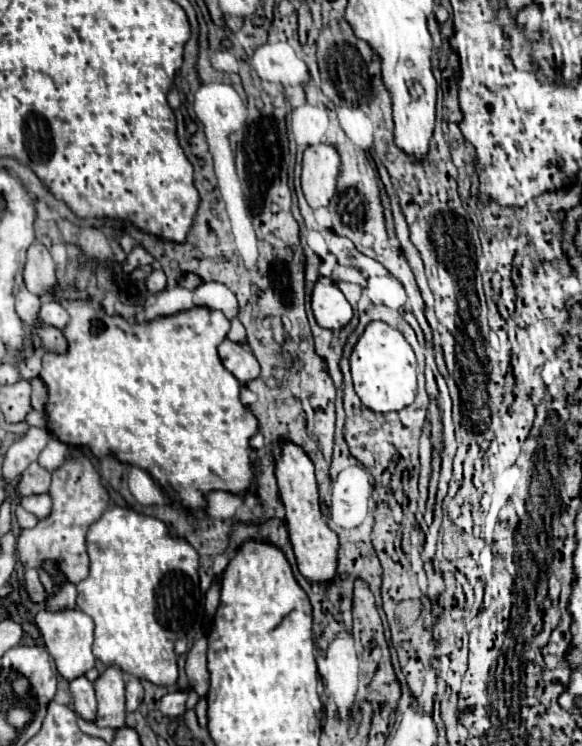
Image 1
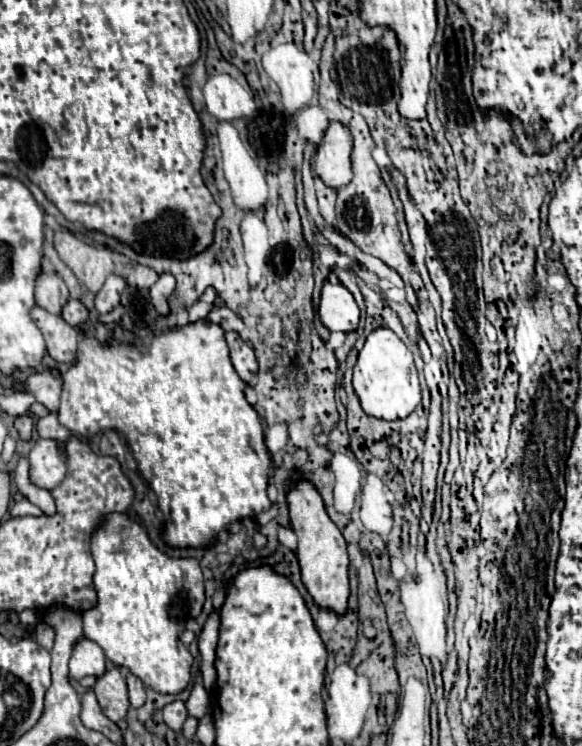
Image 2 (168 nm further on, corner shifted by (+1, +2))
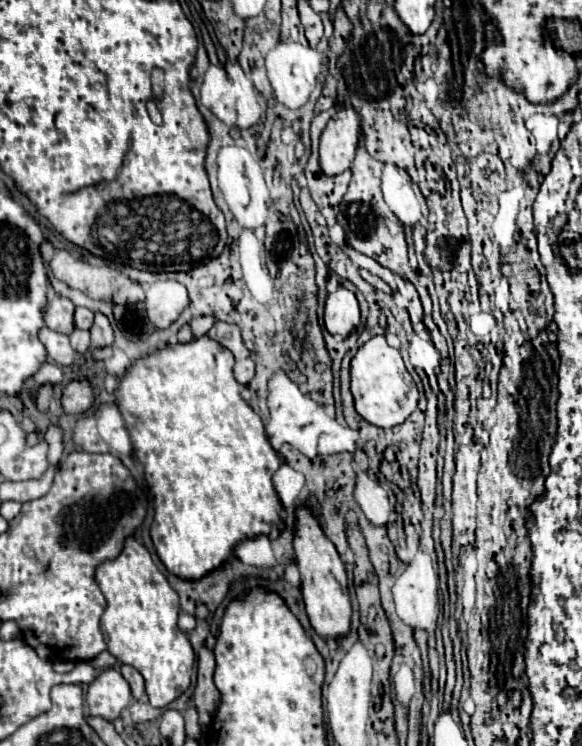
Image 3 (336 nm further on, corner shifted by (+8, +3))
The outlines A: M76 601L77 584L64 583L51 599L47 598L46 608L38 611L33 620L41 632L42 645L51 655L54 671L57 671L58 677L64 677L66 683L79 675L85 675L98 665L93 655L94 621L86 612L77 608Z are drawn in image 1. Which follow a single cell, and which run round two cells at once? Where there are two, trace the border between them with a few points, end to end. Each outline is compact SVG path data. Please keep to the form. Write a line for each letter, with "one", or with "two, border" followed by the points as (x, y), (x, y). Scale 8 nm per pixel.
A: two, border (75, 606), (60, 607), (46, 608)

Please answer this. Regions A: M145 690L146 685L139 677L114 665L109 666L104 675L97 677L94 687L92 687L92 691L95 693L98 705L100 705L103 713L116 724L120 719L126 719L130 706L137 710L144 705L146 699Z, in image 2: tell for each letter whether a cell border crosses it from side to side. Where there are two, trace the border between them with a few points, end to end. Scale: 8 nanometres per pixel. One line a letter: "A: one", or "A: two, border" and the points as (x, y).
A: two, border (125, 671), (124, 675), (130, 705)

